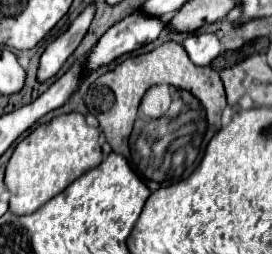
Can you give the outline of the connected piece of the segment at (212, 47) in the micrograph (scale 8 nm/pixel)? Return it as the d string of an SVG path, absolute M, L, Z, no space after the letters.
M188 34L184 48L190 60L198 66L208 66L222 52L222 44L216 34Z

